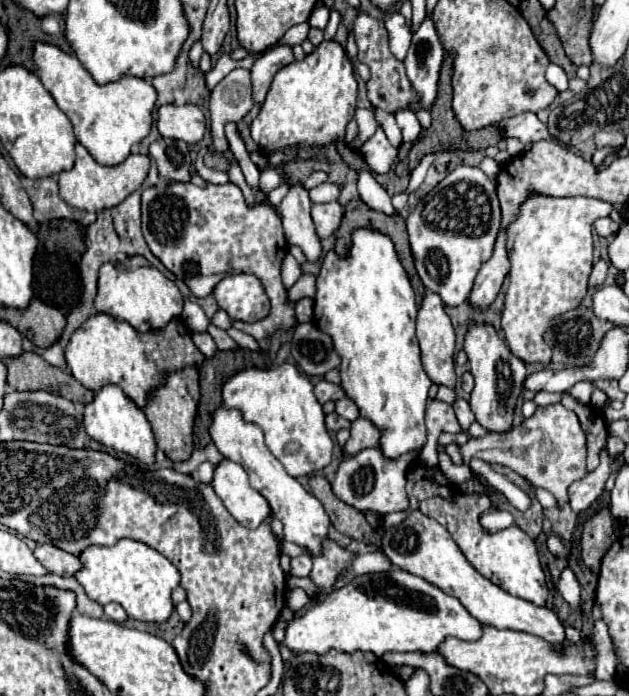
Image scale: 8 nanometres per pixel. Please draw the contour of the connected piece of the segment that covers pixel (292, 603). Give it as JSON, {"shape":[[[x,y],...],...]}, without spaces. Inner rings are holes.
{"shape":[[[295,588],[295,590],[291,590],[287,604],[289,604],[291,612],[299,612],[303,606],[307,606],[307,602],[309,602],[309,600],[311,600],[311,598],[307,596],[307,592],[305,592],[305,590]]]}

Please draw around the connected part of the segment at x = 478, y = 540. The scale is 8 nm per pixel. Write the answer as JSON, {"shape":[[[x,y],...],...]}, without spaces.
{"shape":[[[465,494],[459,500],[455,500],[455,496],[427,498],[419,504],[419,510],[425,516],[437,520],[451,534],[451,538],[457,542],[457,546],[461,548],[465,558],[471,562],[471,566],[479,574],[483,574],[485,578],[489,578],[493,584],[501,586],[509,594],[525,598],[537,606],[543,606],[549,596],[549,590],[545,584],[545,574],[543,574],[543,568],[539,562],[535,542],[527,536],[525,530],[521,530],[515,524],[505,530],[499,530],[499,532],[483,530],[483,526],[479,524],[479,512],[487,510],[489,506],[491,506],[491,500],[485,494],[479,494],[479,496]]]}

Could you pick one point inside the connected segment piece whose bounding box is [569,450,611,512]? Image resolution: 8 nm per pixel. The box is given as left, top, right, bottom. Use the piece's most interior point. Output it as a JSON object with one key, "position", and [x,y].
{"position":[582,493]}

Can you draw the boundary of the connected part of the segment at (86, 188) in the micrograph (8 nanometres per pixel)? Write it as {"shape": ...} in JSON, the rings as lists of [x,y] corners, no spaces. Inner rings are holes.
{"shape":[[[75,144],[75,154],[77,154],[77,160],[75,160],[73,168],[57,174],[59,196],[69,206],[89,210],[89,212],[111,208],[111,206],[119,204],[121,200],[125,200],[133,190],[137,190],[141,186],[143,178],[147,176],[147,170],[149,170],[149,156],[143,156],[143,154],[129,154],[127,160],[123,160],[117,166],[97,164],[95,158],[81,144]]]}

